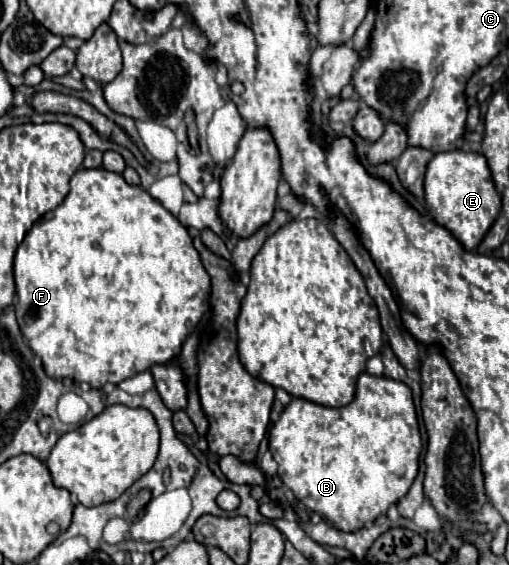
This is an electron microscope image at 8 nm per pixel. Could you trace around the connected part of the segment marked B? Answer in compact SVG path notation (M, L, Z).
M361 373L357 379L355 399L345 407L325 407L295 397L285 405L277 423L269 429L269 451L279 465L277 475L305 503L307 509L319 513L325 521L343 531L357 531L365 523L375 521L389 505L397 503L411 487L423 449L417 413L411 389L401 381Z

